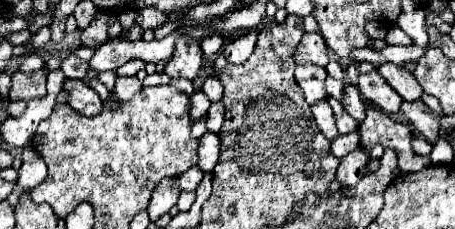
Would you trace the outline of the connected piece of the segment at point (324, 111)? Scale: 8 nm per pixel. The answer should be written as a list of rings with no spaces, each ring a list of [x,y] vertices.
[[[317,103],[311,107],[313,109],[313,117],[319,125],[319,129],[333,141],[333,137],[337,137],[337,127],[335,127],[335,117],[333,117],[333,111],[331,111],[331,105],[327,103]]]

